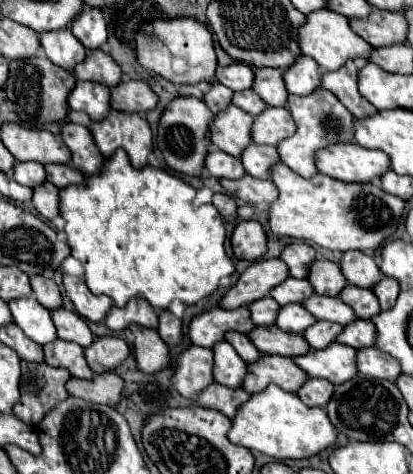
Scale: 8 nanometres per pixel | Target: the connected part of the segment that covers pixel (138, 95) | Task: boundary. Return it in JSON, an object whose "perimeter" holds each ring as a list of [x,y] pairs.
{"perimeter":[[[129,80],[119,82],[119,86],[111,90],[111,108],[121,112],[139,112],[145,114],[147,110],[155,108],[157,96],[143,80]]]}

